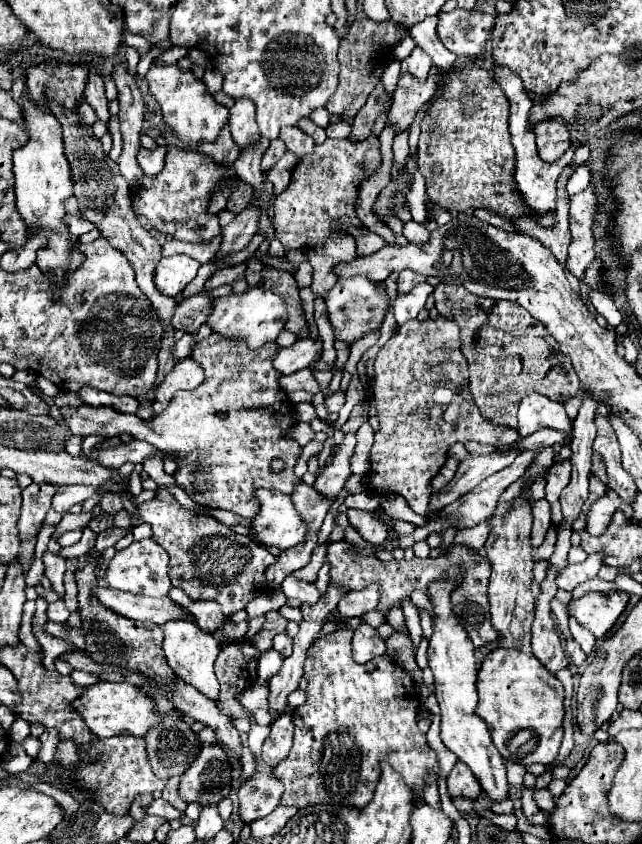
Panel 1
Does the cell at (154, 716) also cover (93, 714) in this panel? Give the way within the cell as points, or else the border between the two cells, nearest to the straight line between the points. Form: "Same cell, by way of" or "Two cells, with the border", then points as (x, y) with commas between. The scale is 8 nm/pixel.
Same cell, by way of (95, 712)

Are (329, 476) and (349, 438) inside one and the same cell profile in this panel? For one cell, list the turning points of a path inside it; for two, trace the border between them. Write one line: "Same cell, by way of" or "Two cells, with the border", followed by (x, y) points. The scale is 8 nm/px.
Same cell, by way of (333, 470)

